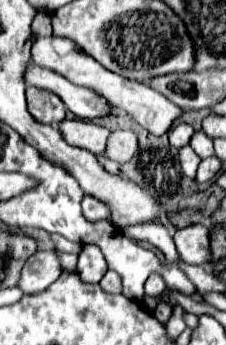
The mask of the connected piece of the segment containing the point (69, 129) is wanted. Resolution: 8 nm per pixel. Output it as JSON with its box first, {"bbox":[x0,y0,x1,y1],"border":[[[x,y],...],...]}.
{"bbox":[61,119,109,155],"border":[[[65,119],[61,121],[61,133],[65,137],[65,141],[69,141],[71,145],[83,147],[95,155],[105,151],[107,139],[109,139],[109,129],[83,121],[83,119]]]}

